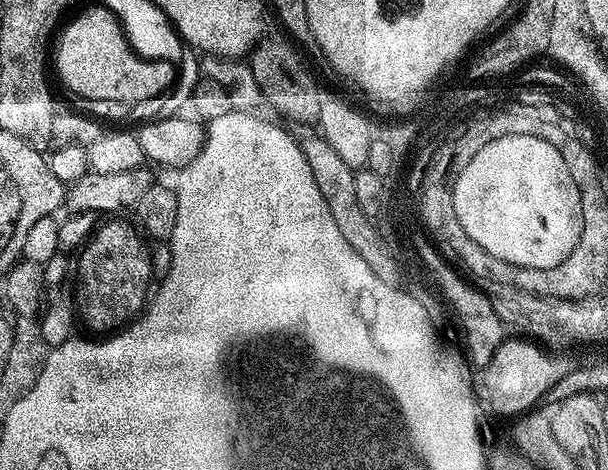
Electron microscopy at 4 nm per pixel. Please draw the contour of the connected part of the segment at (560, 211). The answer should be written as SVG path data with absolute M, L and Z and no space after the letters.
M529 136L497 137L459 174L453 195L463 230L488 254L525 267L555 267L571 254L583 230L579 189L555 146Z

